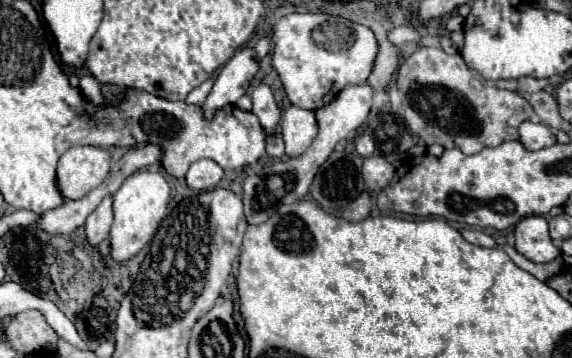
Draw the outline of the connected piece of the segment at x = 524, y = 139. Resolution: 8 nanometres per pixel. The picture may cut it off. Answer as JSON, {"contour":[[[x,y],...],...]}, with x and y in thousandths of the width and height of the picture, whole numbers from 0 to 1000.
{"contour":[[[916,338],[906,366],[909,366],[909,399],[923,422],[941,422],[941,416],[951,416],[951,411],[962,411],[962,405],[972,399],[969,372],[951,344]]]}

